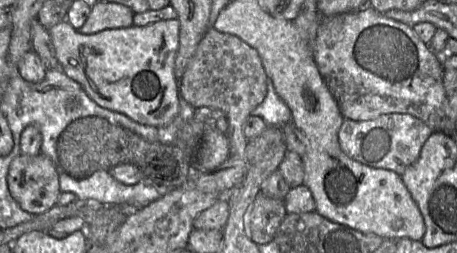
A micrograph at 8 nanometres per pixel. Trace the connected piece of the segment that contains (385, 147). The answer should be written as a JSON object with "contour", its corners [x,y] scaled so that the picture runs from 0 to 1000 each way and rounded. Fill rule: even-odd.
{"contour":[[[860,447],[807,478],[755,470],[742,510],[740,549],[748,597],[768,628],[880,692],[915,632],[923,577],[947,522],[934,490],[904,455]]]}

